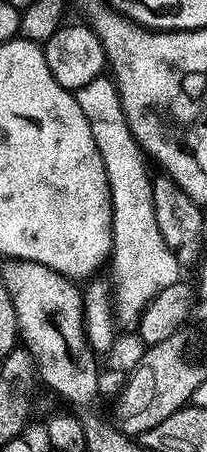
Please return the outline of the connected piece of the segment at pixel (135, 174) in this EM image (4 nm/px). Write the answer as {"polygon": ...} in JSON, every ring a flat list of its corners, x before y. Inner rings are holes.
{"polygon":[[99,76,96,80,88,80,84,88,73,91,73,96,80,104,80,112,84,112,88,119,88,128,92,128,96,148,100,148,100,160,104,160,110,203,114,209,114,249,108,259,114,320,119,327,134,328,152,299,160,296,168,285,179,281,180,258,175,247,162,234,162,223,152,204,154,178,146,167,148,158,132,136,132,128,128,128,117,86,109,77]]}

